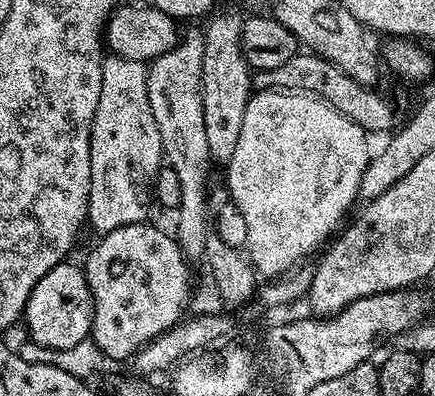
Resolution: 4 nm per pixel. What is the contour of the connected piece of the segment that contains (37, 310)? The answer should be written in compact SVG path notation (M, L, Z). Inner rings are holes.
M71 262L52 266L30 291L26 303L24 324L30 331L29 339L46 348L67 351L91 335L94 327L94 295L86 281L85 271Z

